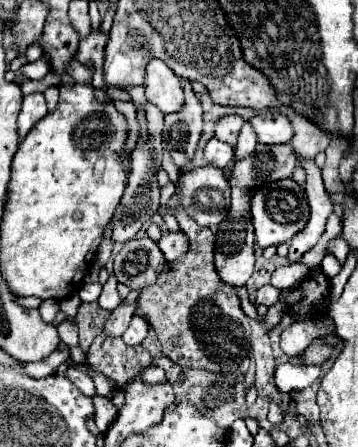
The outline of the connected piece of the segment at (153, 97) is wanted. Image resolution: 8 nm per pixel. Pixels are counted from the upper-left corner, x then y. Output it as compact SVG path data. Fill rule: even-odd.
M152 59L146 67L146 77L144 77L144 91L146 99L156 105L162 113L172 113L180 111L184 95L180 81L176 73L162 61L162 59Z

